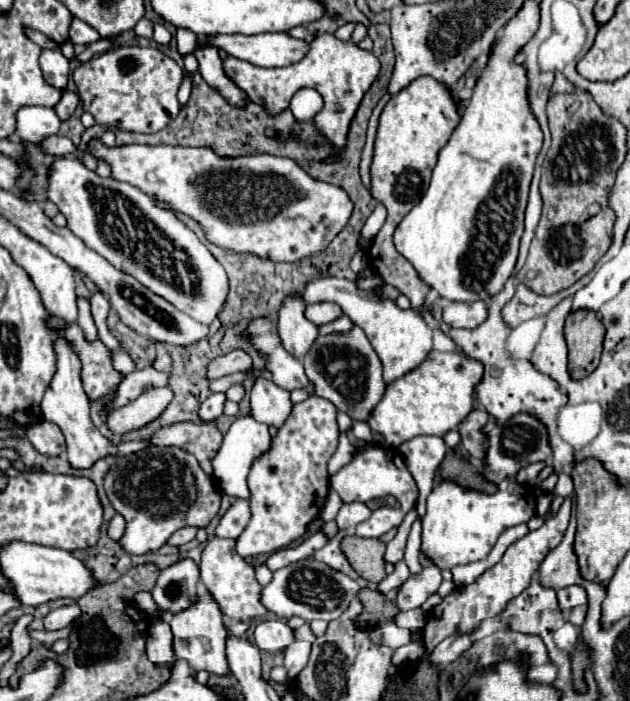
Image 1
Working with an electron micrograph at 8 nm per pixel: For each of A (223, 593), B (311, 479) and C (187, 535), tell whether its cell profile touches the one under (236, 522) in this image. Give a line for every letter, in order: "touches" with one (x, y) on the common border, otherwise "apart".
A: touches (224, 537)
B: touches (249, 520)
C: apart

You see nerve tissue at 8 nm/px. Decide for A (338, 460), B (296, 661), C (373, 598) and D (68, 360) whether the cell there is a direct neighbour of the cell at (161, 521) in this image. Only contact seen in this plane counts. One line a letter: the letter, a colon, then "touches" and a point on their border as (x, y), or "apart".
A: apart
B: apart
C: apart
D: touches (135, 451)

